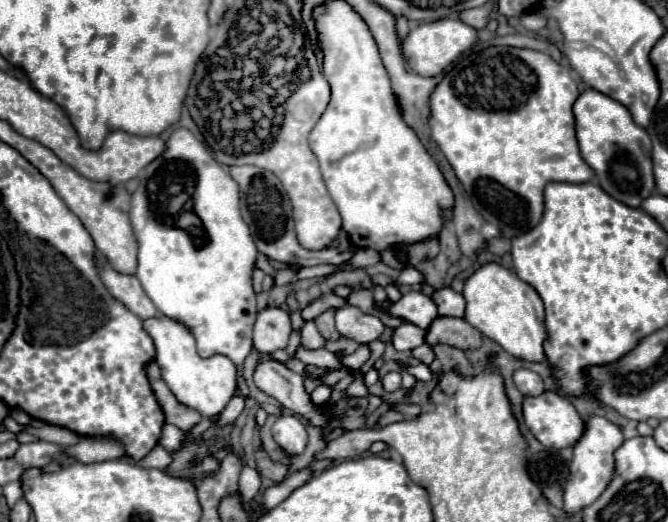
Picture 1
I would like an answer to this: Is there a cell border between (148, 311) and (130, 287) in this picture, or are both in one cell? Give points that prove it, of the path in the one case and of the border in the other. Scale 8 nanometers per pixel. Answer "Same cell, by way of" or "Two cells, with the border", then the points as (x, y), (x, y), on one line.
Same cell, by way of (133, 304)

